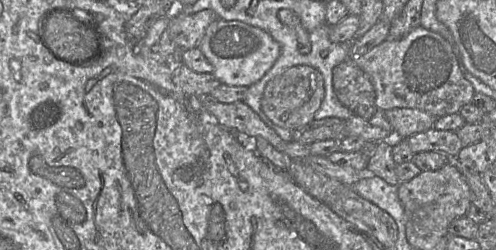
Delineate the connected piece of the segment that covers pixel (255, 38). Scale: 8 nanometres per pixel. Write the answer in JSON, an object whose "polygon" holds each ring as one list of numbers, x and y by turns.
{"polygon":[[216,19,207,27,198,48,213,66,212,74,221,84,246,87,259,81,274,65,281,52,280,45,264,30,241,21,223,19]]}

